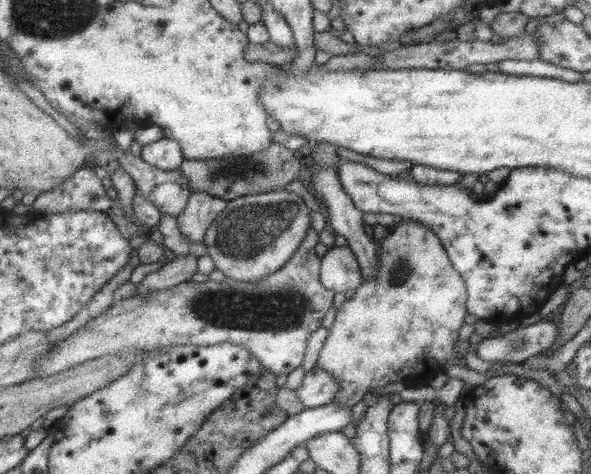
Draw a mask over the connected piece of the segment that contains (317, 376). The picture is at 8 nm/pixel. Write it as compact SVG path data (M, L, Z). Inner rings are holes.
M314 365L304 373L301 385L294 392L305 407L314 408L332 401L339 392L339 384L329 372Z

